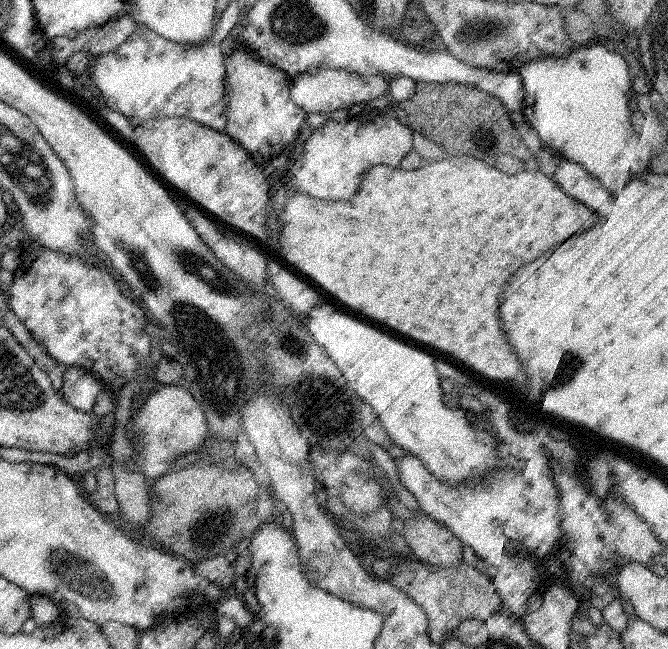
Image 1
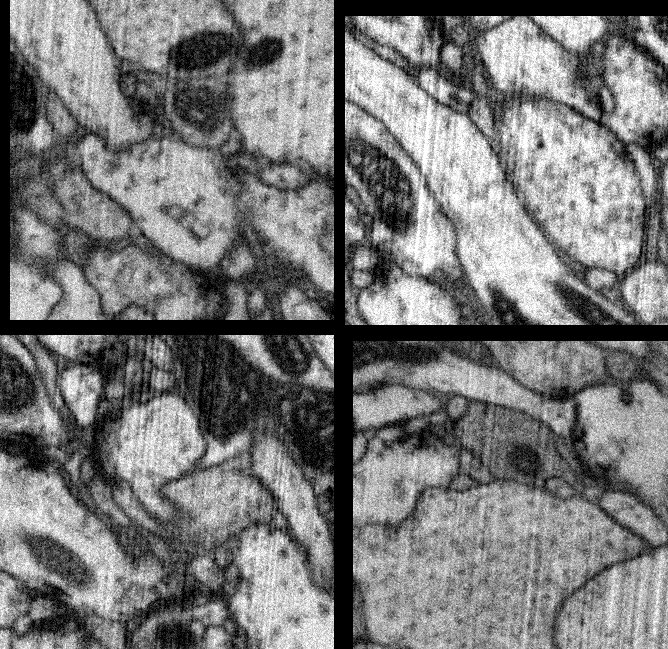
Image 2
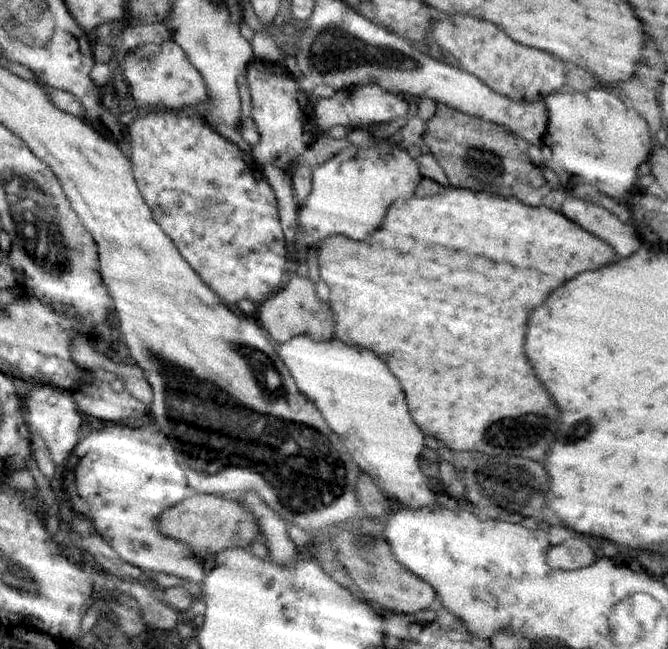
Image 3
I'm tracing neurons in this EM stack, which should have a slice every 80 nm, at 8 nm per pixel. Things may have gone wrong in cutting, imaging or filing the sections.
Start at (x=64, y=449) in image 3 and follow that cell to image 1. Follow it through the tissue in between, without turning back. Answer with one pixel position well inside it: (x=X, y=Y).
(x=80, y=387)

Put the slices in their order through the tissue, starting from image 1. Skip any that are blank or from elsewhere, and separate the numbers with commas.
1, 2, 3

